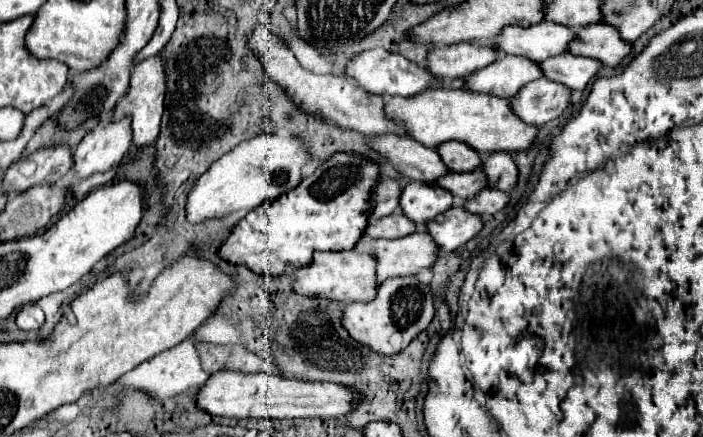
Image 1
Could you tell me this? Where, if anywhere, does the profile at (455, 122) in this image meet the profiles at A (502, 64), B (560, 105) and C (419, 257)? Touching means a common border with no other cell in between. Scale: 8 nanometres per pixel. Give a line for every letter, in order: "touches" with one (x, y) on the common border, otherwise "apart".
A: touches (487, 94)
B: touches (519, 117)
C: apart

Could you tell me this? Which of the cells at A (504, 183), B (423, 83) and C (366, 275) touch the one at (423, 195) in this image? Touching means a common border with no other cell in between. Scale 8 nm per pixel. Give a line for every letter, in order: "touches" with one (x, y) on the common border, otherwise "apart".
A: apart
B: apart
C: apart

